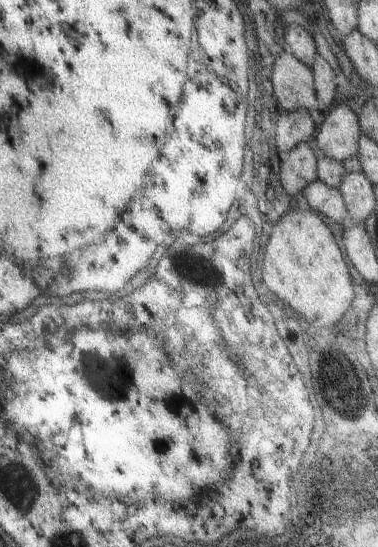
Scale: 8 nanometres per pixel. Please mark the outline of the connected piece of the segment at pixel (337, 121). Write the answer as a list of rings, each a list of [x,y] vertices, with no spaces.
[[[335,105],[324,113],[323,123],[311,140],[313,150],[339,163],[355,157],[361,134],[355,113],[347,105]]]

